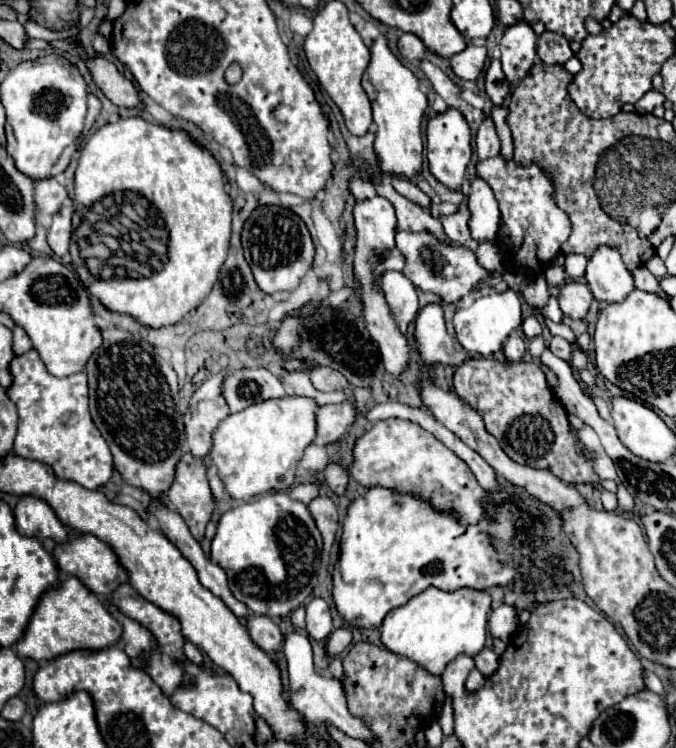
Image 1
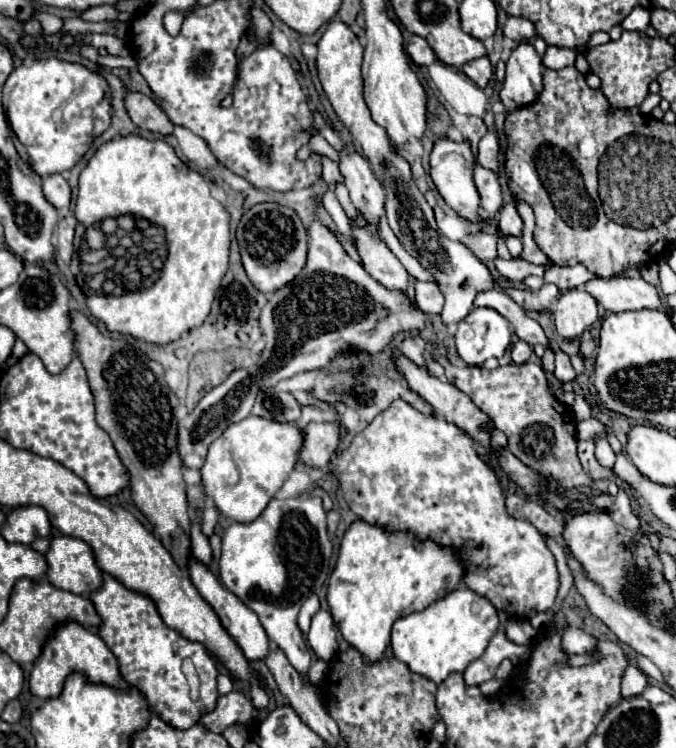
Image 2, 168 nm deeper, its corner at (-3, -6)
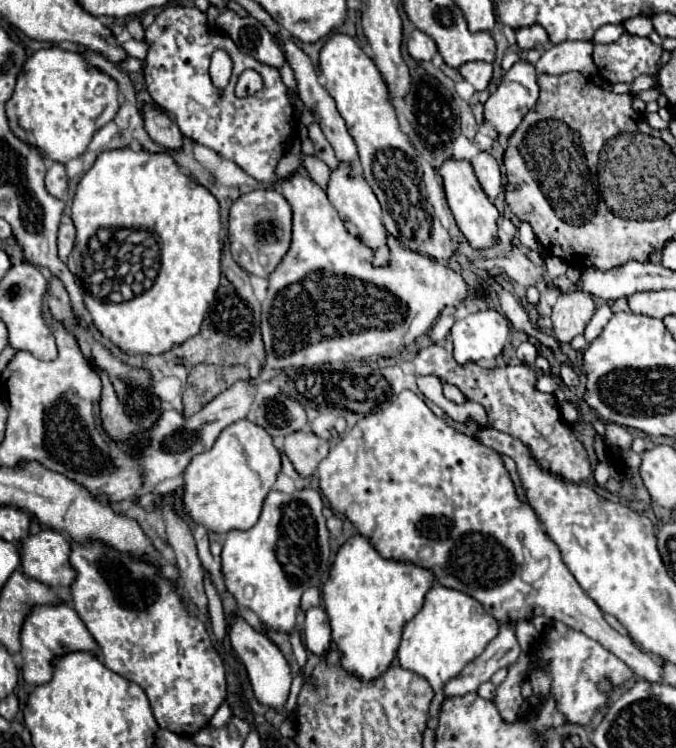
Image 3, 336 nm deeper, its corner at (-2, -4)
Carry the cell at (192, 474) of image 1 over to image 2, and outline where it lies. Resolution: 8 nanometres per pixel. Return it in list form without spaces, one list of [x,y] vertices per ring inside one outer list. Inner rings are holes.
[[[198,522],[192,524],[192,556],[204,566],[208,566],[210,560],[212,560],[212,550],[210,550],[208,538],[200,532]]]

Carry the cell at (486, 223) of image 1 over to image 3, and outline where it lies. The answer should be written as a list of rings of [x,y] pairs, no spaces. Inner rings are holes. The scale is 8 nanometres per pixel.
[[[479,152],[475,158],[471,158],[473,170],[477,174],[477,180],[483,188],[483,192],[489,196],[489,200],[495,200],[501,192],[501,172],[495,162],[495,158],[489,152]]]

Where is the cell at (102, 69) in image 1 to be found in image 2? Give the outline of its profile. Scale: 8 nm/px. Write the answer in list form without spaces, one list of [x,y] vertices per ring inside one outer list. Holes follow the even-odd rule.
[[[128,92],[126,96],[126,110],[136,126],[142,130],[150,130],[154,134],[172,134],[174,124],[168,120],[166,112],[148,96],[140,92]]]

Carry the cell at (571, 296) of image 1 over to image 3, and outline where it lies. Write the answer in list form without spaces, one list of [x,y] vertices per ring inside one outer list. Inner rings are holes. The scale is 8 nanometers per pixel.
[[[579,290],[571,294],[561,294],[551,314],[555,338],[561,344],[565,344],[565,342],[571,342],[577,334],[583,334],[593,312],[595,312],[595,304],[591,294],[579,292]]]

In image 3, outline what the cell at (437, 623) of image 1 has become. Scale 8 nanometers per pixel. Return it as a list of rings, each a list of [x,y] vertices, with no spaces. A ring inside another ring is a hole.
[[[437,582],[427,592],[423,608],[403,628],[403,638],[397,650],[397,658],[405,670],[411,670],[427,678],[433,688],[434,698],[430,704],[430,717],[427,722],[429,728],[436,730],[438,726],[445,684],[451,678],[455,678],[467,662],[471,662],[485,650],[487,642],[495,638],[497,630],[499,630],[497,620],[489,612],[485,612],[475,598],[459,590],[445,588]]]

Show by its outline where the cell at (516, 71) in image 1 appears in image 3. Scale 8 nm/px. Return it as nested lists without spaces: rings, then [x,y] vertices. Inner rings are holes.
[[[519,60],[505,72],[497,90],[485,102],[485,120],[501,136],[511,136],[523,116],[539,98],[537,72],[527,60]]]

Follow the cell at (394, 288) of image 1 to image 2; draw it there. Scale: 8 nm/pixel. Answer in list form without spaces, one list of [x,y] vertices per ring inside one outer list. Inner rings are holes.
[[[364,218],[364,226],[350,220],[354,248],[362,258],[366,272],[390,290],[408,290],[408,272],[400,260],[390,252],[390,248],[380,240],[378,226]]]

